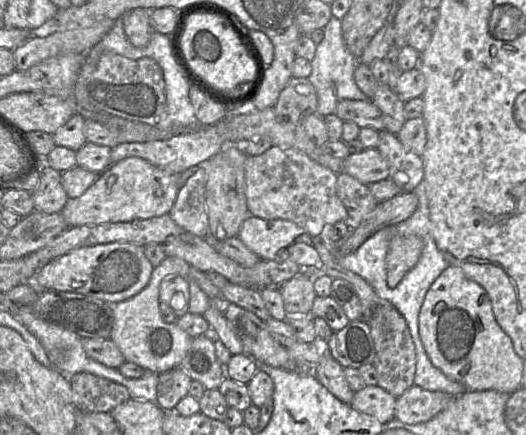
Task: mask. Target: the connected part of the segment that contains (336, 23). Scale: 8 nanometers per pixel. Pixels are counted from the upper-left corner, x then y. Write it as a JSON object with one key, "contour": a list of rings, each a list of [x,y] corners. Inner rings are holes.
{"contour":[[[332,16],[324,27],[324,37],[317,45],[311,60],[312,72],[308,79],[317,93],[317,113],[321,117],[335,113],[337,104],[344,99],[366,100],[367,96],[359,89],[354,80],[358,59],[347,49],[343,36],[341,20]]]}

